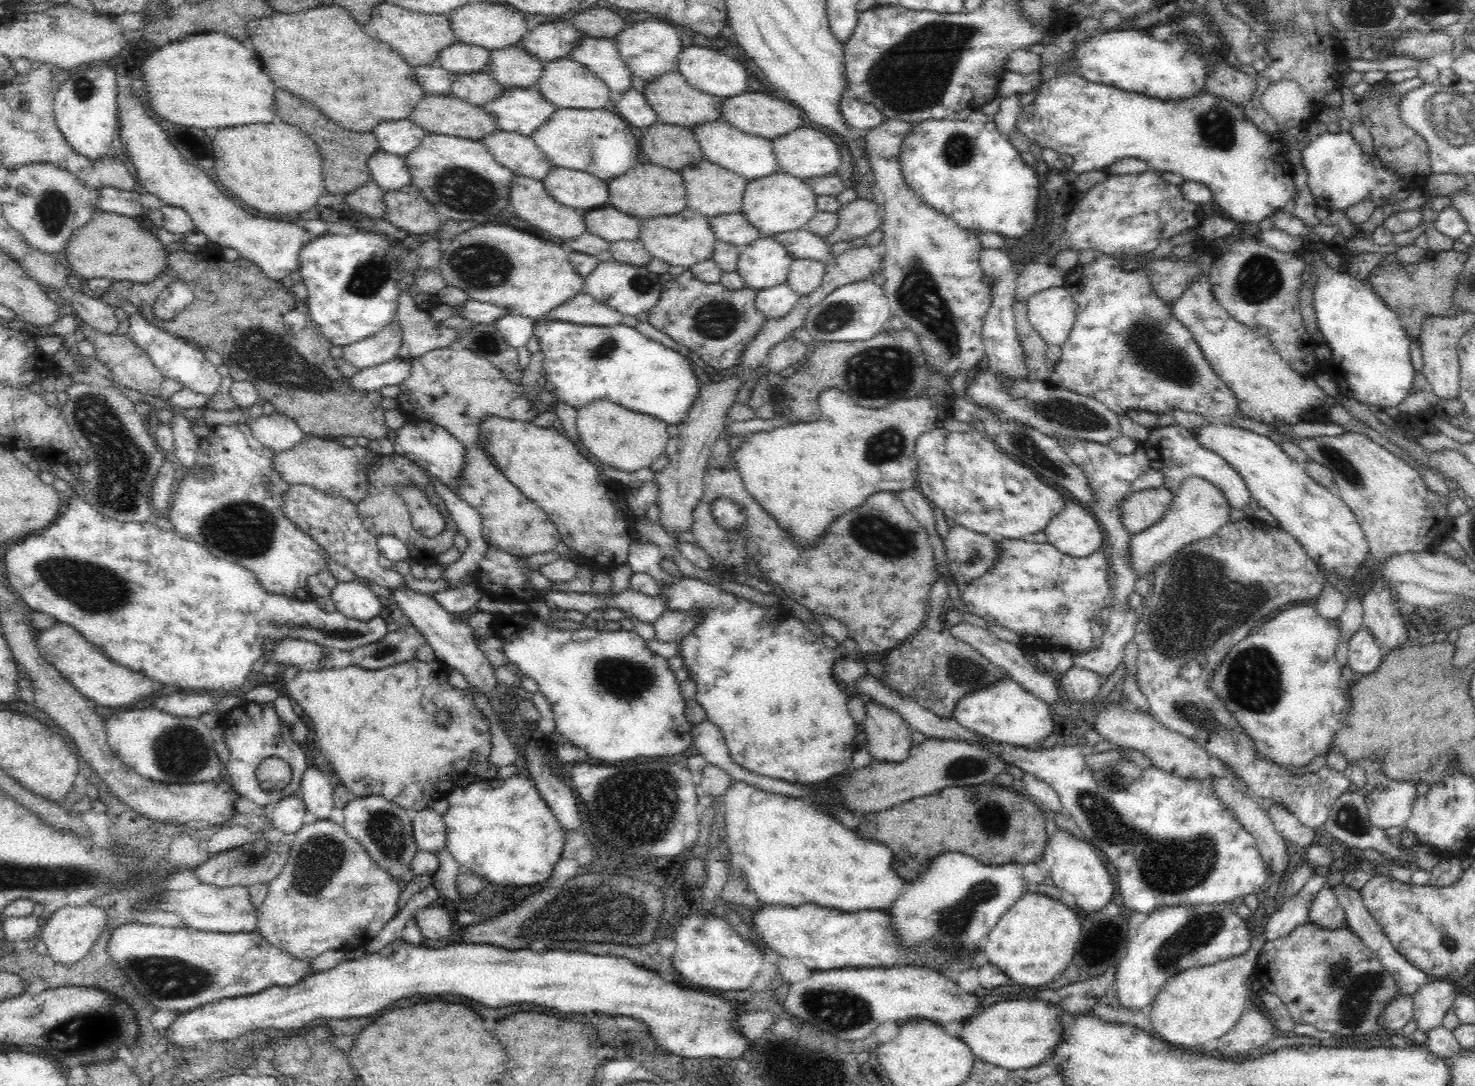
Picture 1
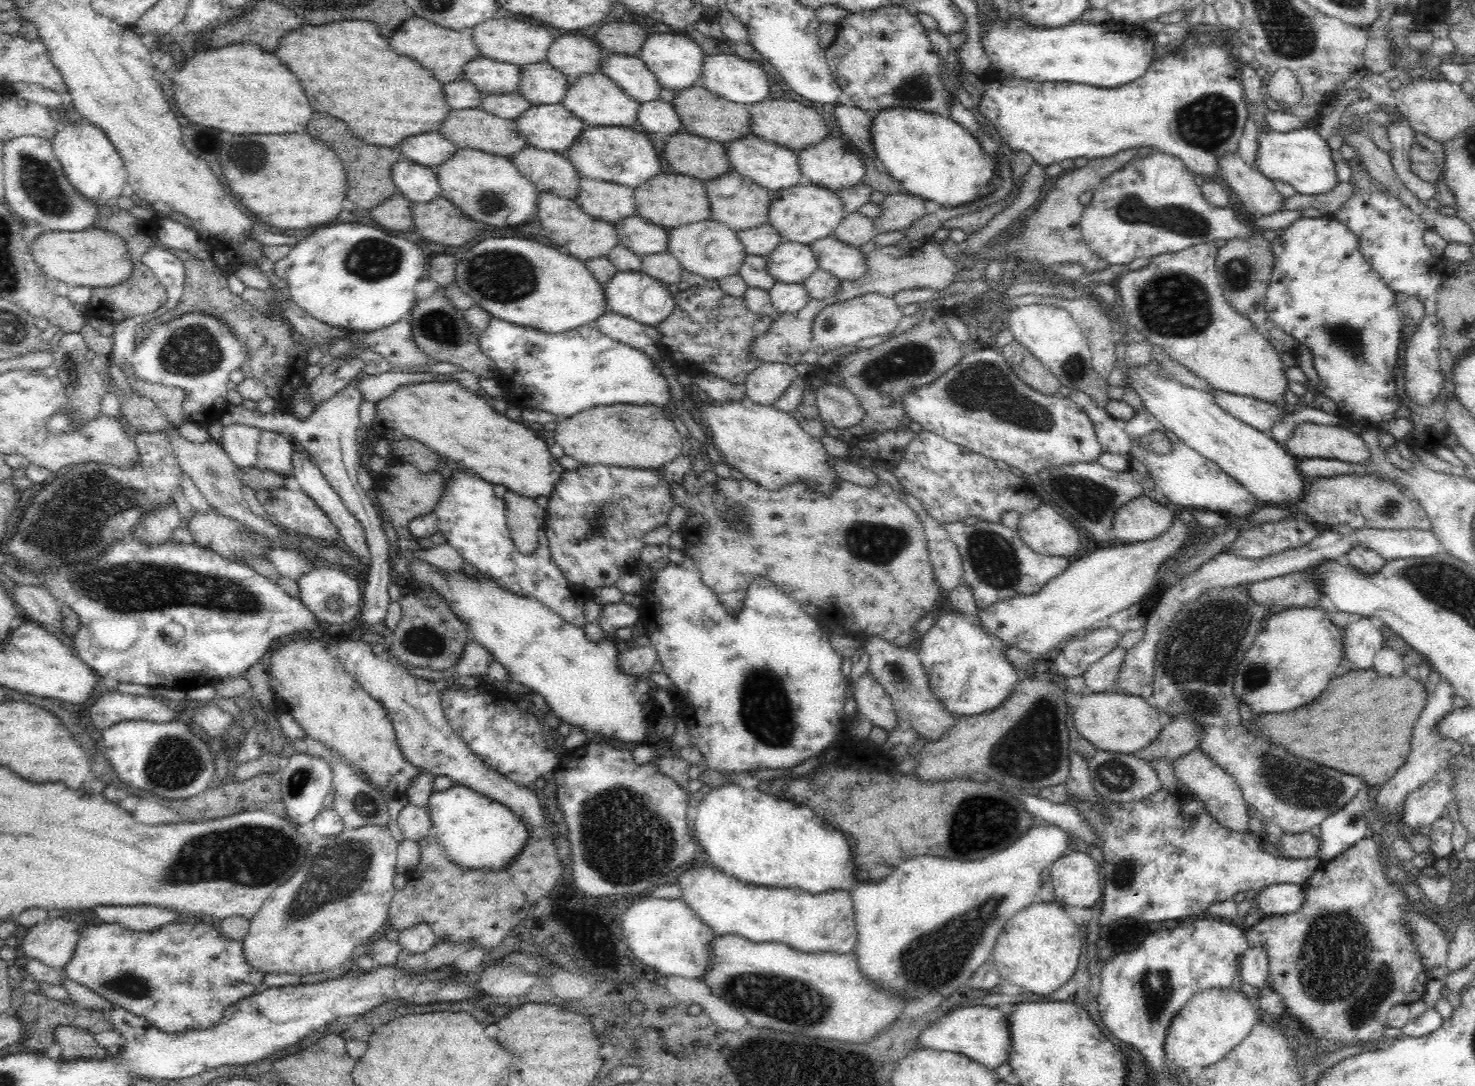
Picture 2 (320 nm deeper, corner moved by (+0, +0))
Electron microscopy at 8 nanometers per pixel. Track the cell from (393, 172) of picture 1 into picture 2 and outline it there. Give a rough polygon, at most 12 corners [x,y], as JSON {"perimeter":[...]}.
{"perimeter":[[402,157],[391,177],[411,202],[441,196],[435,168]]}

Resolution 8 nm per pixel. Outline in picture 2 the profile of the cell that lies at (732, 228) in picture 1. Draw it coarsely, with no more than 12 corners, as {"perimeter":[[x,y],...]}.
{"perimeter":[[770,223],[735,233],[747,254],[768,256],[783,240]]}

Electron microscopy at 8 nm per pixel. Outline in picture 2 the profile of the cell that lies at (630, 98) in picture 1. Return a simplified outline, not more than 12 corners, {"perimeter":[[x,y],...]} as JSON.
{"perimeter":[[643,102],[637,120],[646,133],[684,132],[674,104]]}

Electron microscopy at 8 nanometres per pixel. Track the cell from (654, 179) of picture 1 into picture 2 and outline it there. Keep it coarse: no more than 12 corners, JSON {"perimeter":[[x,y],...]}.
{"perimeter":[[658,173],[636,212],[667,229],[711,219],[705,181]]}

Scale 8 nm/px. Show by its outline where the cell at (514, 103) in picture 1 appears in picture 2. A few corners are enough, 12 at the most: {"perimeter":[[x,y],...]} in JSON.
{"perimeter":[[562,104],[515,121],[528,146],[564,155],[586,128]]}

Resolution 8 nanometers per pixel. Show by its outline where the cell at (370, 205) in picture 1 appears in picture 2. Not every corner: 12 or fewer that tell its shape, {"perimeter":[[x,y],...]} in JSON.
{"perimeter":[[398,192],[370,209],[383,229],[416,230],[411,200]]}

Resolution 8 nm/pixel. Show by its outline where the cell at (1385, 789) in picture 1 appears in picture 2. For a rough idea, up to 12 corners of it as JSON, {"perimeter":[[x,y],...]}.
{"perimeter":[[1430,780],[1412,792],[1401,822],[1434,824],[1452,802],[1451,784]]}

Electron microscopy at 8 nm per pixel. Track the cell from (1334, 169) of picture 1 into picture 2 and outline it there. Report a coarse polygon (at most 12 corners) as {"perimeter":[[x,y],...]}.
{"perimeter":[[1258,128],[1252,168],[1298,194],[1338,184],[1316,129]]}

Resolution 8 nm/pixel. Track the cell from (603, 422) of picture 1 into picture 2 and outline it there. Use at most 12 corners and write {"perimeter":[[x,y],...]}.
{"perimeter":[[655,404],[592,407],[552,431],[581,465],[654,469],[683,436]]}

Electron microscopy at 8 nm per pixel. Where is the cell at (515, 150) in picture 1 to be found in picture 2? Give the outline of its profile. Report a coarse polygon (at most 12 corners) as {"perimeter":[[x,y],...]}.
{"perimeter":[[528,146],[510,159],[540,193],[578,196],[568,156]]}

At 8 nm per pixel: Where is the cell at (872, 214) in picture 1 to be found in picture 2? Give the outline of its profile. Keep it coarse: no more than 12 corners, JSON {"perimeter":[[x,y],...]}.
{"perimeter":[[908,192],[886,195],[878,233],[905,231],[927,214]]}

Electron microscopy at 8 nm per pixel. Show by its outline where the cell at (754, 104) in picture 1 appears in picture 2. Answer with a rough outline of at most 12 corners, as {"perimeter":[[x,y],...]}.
{"perimeter":[[799,101],[748,105],[752,134],[798,152],[828,138]]}

